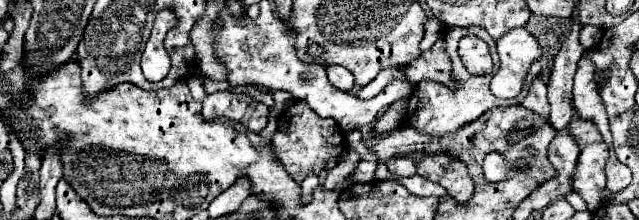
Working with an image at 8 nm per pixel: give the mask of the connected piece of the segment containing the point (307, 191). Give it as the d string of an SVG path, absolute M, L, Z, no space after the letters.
M311 173L311 175L307 175L307 177L305 177L305 181L301 183L303 199L305 199L305 201L309 201L309 199L311 199L311 191L313 191L317 185L319 185L319 177L317 177L315 173Z

